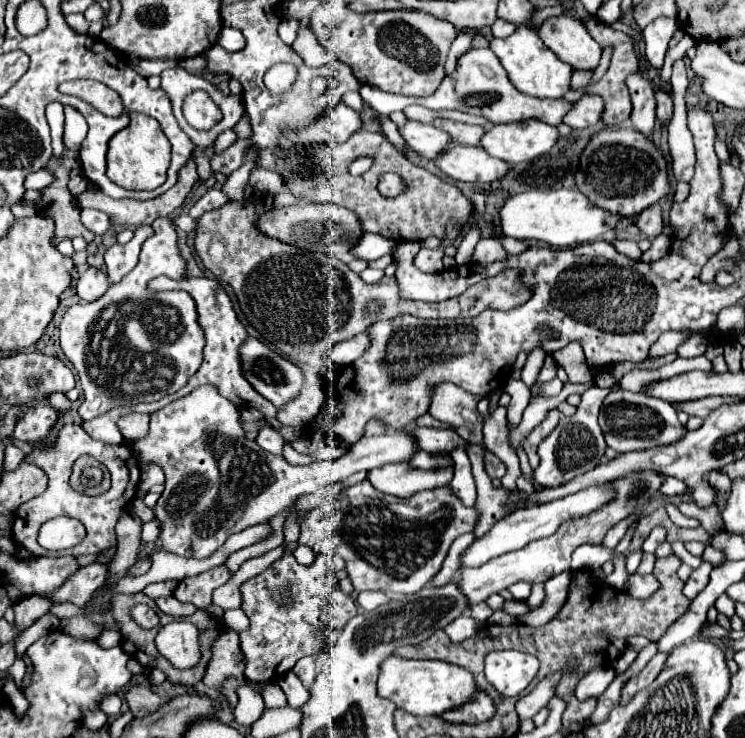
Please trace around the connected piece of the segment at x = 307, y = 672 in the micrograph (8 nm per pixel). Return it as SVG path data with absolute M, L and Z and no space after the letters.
M324 643L324 647L318 651L318 653L314 653L314 655L308 655L308 657L302 657L298 663L296 663L296 669L294 669L294 673L300 677L300 681L306 685L306 687L310 687L312 683L314 683L314 679L316 679L316 673L318 673L318 667L316 667L316 659L322 655L322 653L326 653L326 649L330 647L330 643Z

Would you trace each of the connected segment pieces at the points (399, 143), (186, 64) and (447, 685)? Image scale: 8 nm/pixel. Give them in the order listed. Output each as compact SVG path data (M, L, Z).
M380 115L378 119L380 119L380 123L382 123L382 131L384 131L384 135L386 135L398 149L404 149L404 147L406 147L406 141L400 137L400 133L398 133L396 125L390 121L390 117Z
M198 55L198 57L190 57L190 59L182 59L180 67L188 69L190 73L204 73L206 71L206 61L204 61L202 55Z
M390 655L382 663L378 677L378 695L412 715L442 715L446 709L456 709L472 701L476 691L476 681L466 669L444 661L414 661Z

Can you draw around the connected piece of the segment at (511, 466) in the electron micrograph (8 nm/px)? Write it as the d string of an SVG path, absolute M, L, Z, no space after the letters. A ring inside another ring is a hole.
M498 407L490 417L484 419L484 445L490 445L490 451L506 463L508 471L502 477L502 485L514 493L517 489L516 477L520 475L520 465L516 451L508 443L506 407Z

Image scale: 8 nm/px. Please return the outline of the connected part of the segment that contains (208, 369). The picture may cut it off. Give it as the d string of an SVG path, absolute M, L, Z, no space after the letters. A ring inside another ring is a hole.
M160 276L153 279L148 284L148 289L153 293L157 293L160 289L183 289L192 295L192 299L196 301L196 311L198 311L198 323L202 325L202 331L206 335L206 347L204 347L204 363L202 367L190 377L190 381L172 395L172 399L184 397L190 391L194 391L198 385L206 385L212 383L218 387L220 395L226 397L228 401L232 401L238 409L244 407L254 407L258 411L262 411L262 415L266 419L276 417L276 407L270 405L270 401L266 401L260 393L256 393L252 389L252 385L246 381L246 377L242 377L242 365L240 365L240 345L242 341L246 341L248 333L244 329L244 325L238 321L234 309L232 309L232 301L226 295L226 291L220 287L220 283L216 279L208 277L191 277L188 276L181 281L172 280L166 276Z

